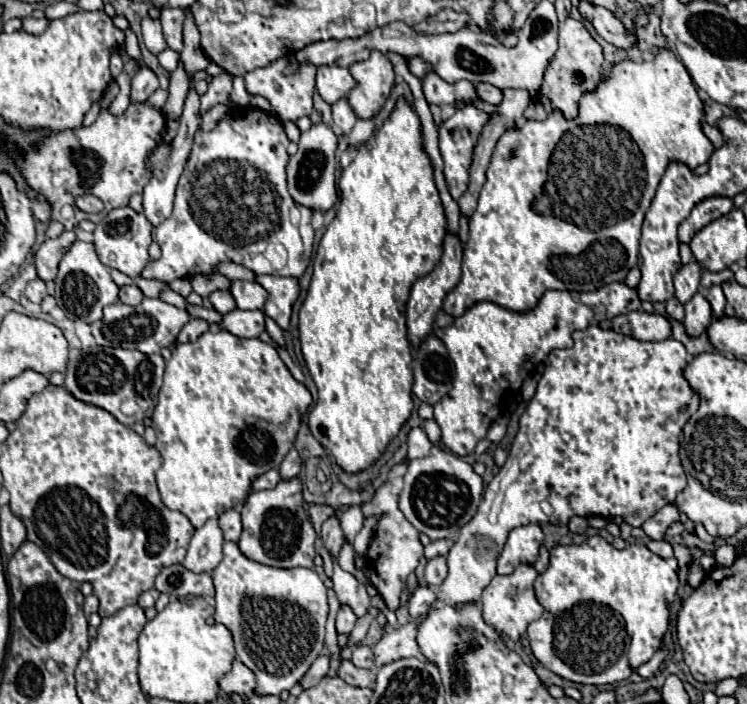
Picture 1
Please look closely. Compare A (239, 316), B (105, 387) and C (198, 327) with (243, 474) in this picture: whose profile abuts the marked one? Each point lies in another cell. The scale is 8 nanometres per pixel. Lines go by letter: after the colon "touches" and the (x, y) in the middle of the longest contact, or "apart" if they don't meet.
A: touches (238, 335)
B: touches (160, 388)
C: touches (192, 341)

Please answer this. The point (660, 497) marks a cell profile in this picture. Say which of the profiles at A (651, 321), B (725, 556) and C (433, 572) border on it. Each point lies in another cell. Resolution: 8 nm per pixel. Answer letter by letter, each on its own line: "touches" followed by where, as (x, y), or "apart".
A: touches (652, 341)
B: apart
C: touches (447, 569)

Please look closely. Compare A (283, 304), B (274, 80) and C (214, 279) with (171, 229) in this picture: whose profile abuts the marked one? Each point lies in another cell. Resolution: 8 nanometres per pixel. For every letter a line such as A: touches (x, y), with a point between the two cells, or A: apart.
A: touches (278, 275)
B: touches (276, 117)
C: touches (202, 273)

